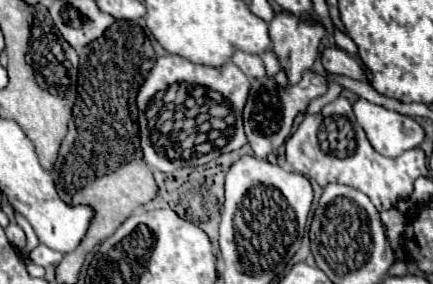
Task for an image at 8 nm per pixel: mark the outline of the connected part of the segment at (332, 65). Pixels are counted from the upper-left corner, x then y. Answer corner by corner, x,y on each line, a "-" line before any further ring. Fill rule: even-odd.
336,47
326,49
322,53
322,65
332,75
342,75
342,77
366,81
366,75
364,75
360,63
352,55
348,55
346,51
342,51
342,49
336,49

